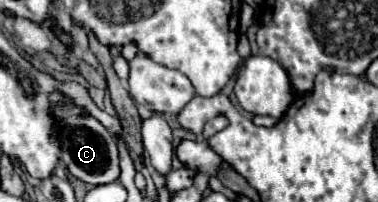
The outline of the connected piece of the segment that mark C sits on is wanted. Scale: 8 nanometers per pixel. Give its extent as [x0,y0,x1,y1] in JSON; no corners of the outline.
[49,91,121,185]

